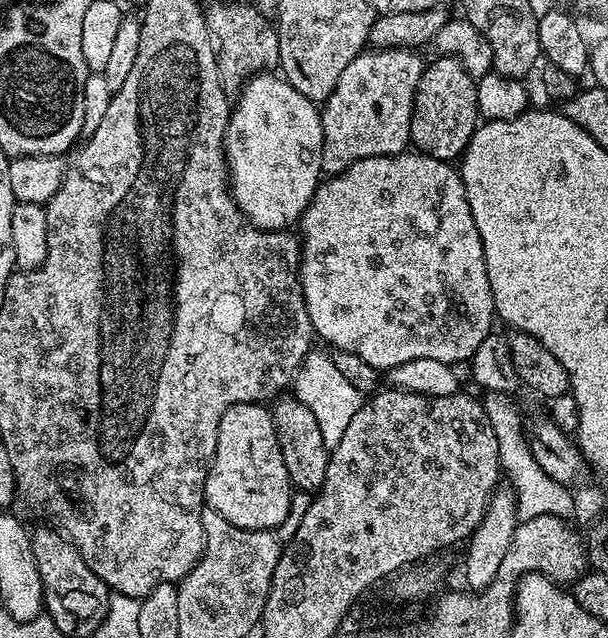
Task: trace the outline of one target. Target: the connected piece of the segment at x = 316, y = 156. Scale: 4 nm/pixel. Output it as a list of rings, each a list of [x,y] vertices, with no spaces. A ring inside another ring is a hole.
[[[264,72],[248,78],[247,85],[237,95],[237,101],[227,122],[227,135],[223,137],[231,194],[253,225],[260,226],[262,230],[283,230],[290,227],[287,226],[290,222],[291,225],[298,223],[303,217],[303,209],[321,181],[323,120],[320,111],[316,103],[301,96],[297,88],[293,88],[286,78],[275,72]]]

